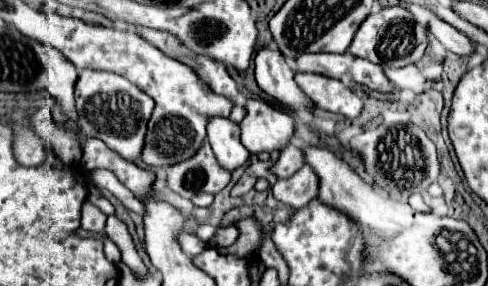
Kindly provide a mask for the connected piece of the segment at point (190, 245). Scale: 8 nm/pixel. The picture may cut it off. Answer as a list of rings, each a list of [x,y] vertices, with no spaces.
[[[181,230],[179,234],[177,234],[177,242],[179,242],[179,246],[183,248],[183,252],[187,254],[187,256],[197,256],[197,254],[201,254],[203,250],[205,250],[205,242],[203,240],[199,240],[195,234],[187,234],[185,230]]]

